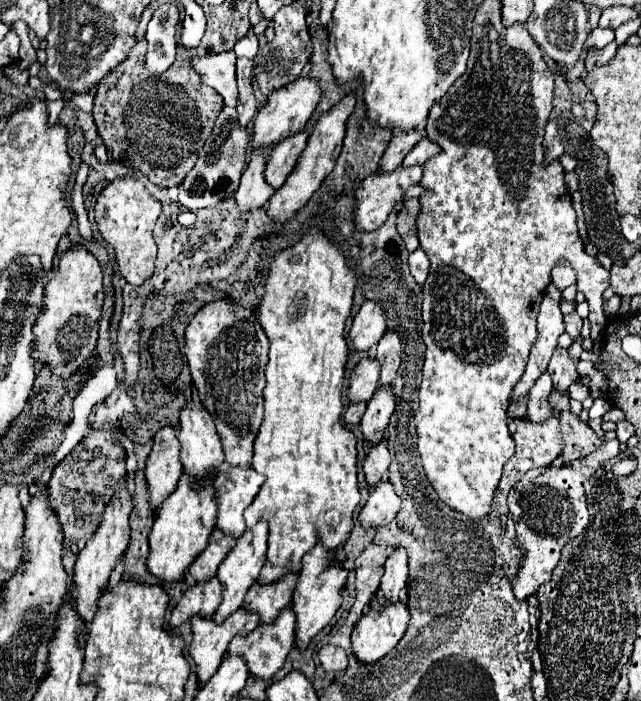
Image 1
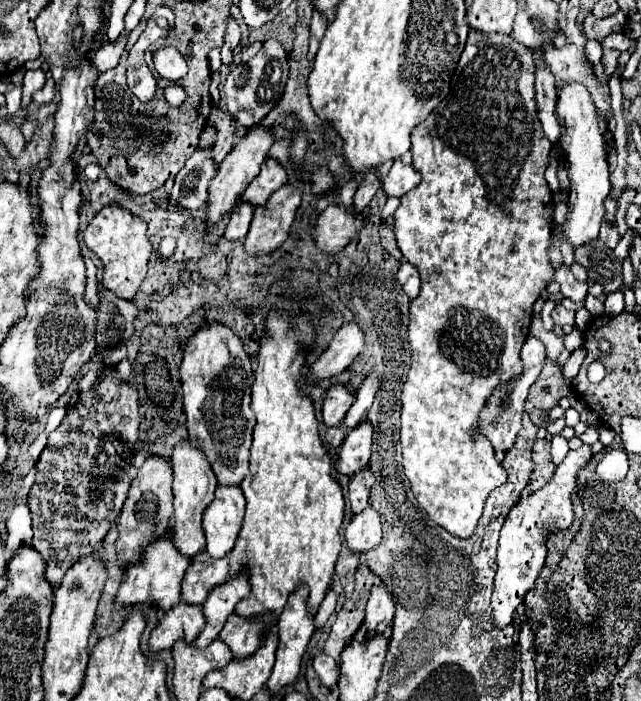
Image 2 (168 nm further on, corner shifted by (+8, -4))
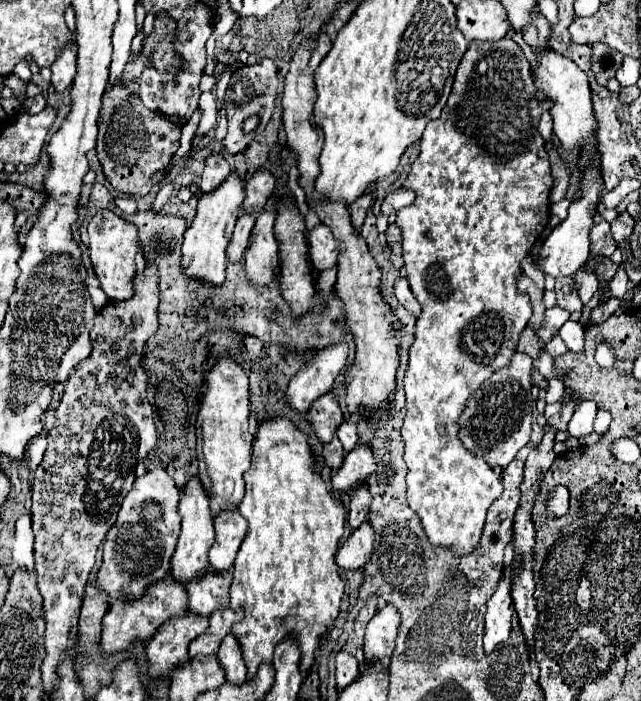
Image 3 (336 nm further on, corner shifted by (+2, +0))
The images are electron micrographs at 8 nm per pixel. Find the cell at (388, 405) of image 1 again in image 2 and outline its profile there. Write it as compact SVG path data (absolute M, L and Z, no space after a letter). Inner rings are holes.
M367 420L345 436L341 444L341 452L335 462L335 470L339 474L353 476L355 472L367 466L369 452L371 452L371 436L373 436L373 426Z

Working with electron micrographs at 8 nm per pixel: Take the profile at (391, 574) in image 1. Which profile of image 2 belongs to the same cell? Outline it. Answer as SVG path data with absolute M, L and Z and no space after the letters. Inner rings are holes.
M375 584L367 600L367 610L365 610L367 636L385 634L385 630L393 622L393 616L395 616L395 604L389 592L383 588L383 584Z

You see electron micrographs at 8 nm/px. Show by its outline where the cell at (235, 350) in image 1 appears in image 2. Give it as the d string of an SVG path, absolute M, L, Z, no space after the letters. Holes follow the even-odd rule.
M215 322L203 326L185 346L181 362L183 382L183 410L187 414L189 440L203 448L211 470L217 476L217 484L239 486L249 474L249 450L251 434L255 426L255 414L249 406L253 378L253 362L243 350L243 342L233 330Z

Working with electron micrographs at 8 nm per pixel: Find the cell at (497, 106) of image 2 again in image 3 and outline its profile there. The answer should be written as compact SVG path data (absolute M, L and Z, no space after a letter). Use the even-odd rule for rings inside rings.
M505 36L501 40L493 40L493 42L477 42L473 40L467 48L467 54L461 58L461 64L457 68L455 74L455 82L453 82L453 90L451 96L441 112L441 116L437 120L431 120L423 132L421 138L421 152L417 156L417 160L411 166L409 176L405 178L403 186L411 188L417 192L417 198L411 206L401 208L397 212L397 226L401 228L401 236L403 236L403 262L405 262L405 270L407 270L407 278L409 278L409 286L415 294L415 298L421 304L421 314L415 322L415 340L409 348L409 368L405 372L403 378L403 386L405 386L405 422L401 428L401 436L405 442L405 462L409 468L407 474L407 500L409 506L417 512L417 516L421 518L421 524L429 536L429 542L435 546L451 546L455 548L459 554L467 554L471 550L475 550L475 546L479 544L481 532L483 532L483 524L485 524L485 514L489 510L489 506L493 504L493 500L503 492L503 482L501 482L501 472L497 474L497 470L493 470L485 458L469 452L463 442L459 440L459 418L467 406L467 402L471 400L471 396L481 388L481 384L497 370L505 368L511 364L513 354L517 352L517 342L521 332L527 328L531 316L533 316L533 308L529 302L529 296L525 292L519 292L515 278L517 274L521 274L521 262L523 258L527 258L531 254L531 248L535 246L537 238L541 236L541 232L547 228L549 222L549 194L551 194L551 186L553 186L553 178L551 178L551 164L549 164L549 156L545 150L545 140L541 138L537 124L541 118L541 112L549 110L549 102L537 102L535 100L535 84L529 72L529 62L521 50L521 46Z

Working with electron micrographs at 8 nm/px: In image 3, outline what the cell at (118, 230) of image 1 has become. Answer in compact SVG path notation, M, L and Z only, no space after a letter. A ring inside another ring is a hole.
M99 210L87 226L89 232L89 256L93 270L101 282L101 288L111 300L129 300L133 298L133 274L135 274L135 256L141 250L137 226L117 216L111 210Z

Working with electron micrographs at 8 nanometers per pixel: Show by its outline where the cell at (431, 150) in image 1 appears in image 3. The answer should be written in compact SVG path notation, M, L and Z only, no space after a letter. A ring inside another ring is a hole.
M397 188L393 192L389 192L381 204L381 212L383 214L393 214L405 206L409 206L415 200L415 192L413 190L405 190L405 188Z

